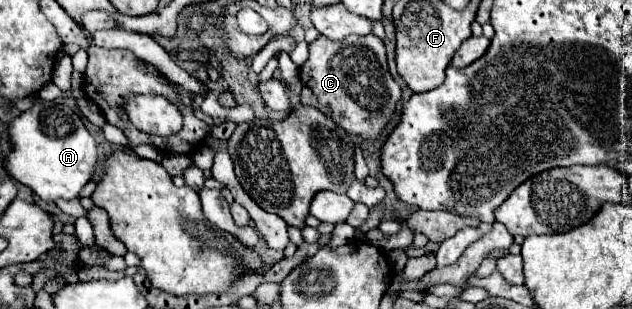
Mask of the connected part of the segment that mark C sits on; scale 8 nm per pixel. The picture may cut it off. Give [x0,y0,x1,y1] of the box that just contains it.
[300,35,402,139]

